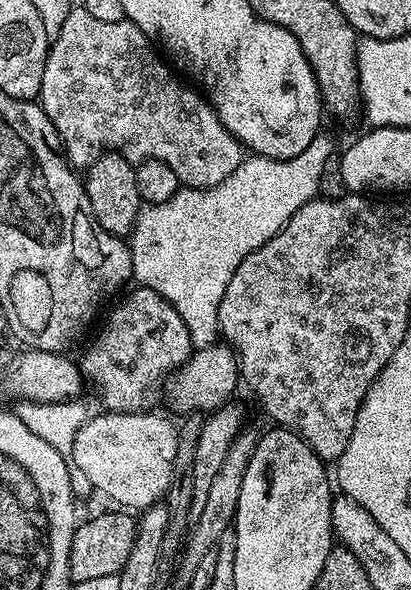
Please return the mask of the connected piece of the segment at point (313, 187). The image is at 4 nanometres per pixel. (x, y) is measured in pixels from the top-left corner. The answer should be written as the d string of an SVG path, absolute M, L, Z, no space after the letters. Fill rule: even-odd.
M318 132L307 148L299 151L290 161L271 159L270 157L246 156L223 179L223 183L212 185L206 189L178 188L171 199L163 203L142 204L137 213L131 234L131 252L133 254L132 280L138 286L155 291L179 311L179 319L187 325L194 347L202 349L218 340L217 316L219 303L223 303L223 291L227 291L227 283L231 283L231 275L235 275L235 267L243 263L251 251L263 247L281 230L308 201L319 194L319 175L323 175L323 163L334 156L333 141L325 134Z

